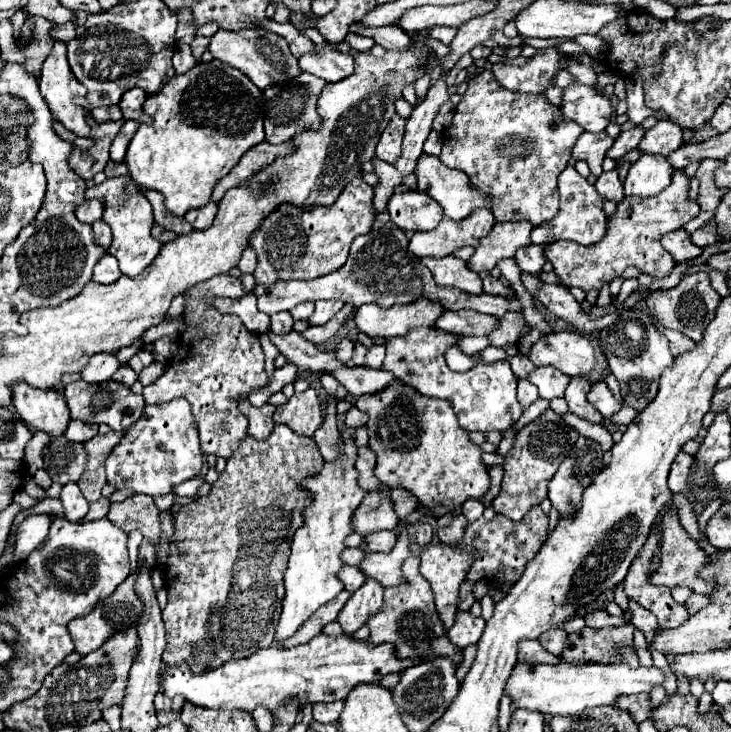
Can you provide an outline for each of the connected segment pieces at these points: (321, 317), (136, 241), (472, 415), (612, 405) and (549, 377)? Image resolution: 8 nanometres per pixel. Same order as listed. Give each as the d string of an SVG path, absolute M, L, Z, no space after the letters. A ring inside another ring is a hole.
M319 300L319 302L315 304L313 316L309 318L309 324L311 324L311 326L327 324L327 322L341 310L341 306L343 306L341 300Z
M129 176L107 178L103 184L87 188L85 198L97 198L105 206L103 222L109 224L113 232L113 242L107 248L107 252L119 260L121 272L129 278L135 278L137 274L141 274L151 264L151 260L155 260L161 244L155 238L151 238L151 226L153 226L151 204L147 204L147 198L139 192L137 184Z
M415 328L411 330L407 336L403 338L385 338L385 360L383 360L383 370L389 370L393 372L399 380L403 380L405 384L413 386L419 394L423 396L431 396L431 398L439 398L439 400L447 400L451 402L455 414L457 414L457 420L459 420L459 426L467 432L491 432L491 430L497 430L497 432L503 432L507 430L511 424L515 424L521 416L521 404L517 400L517 376L513 374L511 366L507 360L499 360L499 362L477 362L471 370L467 372L453 372L449 370L447 362L445 362L445 352L453 346L457 346L459 338L451 332L445 332L445 330L439 330L439 328Z
M597 382L591 386L591 390L587 392L587 400L603 414L603 418L611 418L615 412L621 410L621 402L617 402L613 398L613 394L609 392L605 382Z
M551 366L535 368L529 374L529 382L539 388L539 396L545 400L563 398L563 392L565 392L569 380L571 380L569 376L565 376L563 372L559 372L557 368L551 368Z

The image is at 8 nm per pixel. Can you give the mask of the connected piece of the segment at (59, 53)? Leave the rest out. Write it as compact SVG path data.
M55 42L51 56L47 56L43 62L39 88L41 96L49 104L49 110L67 130L77 136L89 136L91 128L83 116L83 108L73 102L73 96L83 96L85 88L79 84L67 64L65 42Z

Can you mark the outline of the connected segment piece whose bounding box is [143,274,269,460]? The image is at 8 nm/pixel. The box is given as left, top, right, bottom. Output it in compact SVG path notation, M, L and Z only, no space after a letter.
M219 274L187 290L187 304L183 310L185 332L179 334L179 356L157 382L143 388L147 404L163 404L173 398L185 398L191 404L195 424L199 428L203 454L231 458L239 442L247 436L247 418L237 410L239 400L247 398L251 390L267 386L263 350L257 334L249 332L235 314L221 314L215 306L207 304L209 296L227 296L233 300L243 298L247 292L235 276Z

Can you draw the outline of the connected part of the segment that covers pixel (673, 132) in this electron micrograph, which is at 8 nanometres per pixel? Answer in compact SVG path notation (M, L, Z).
M657 122L651 130L645 132L639 142L639 152L643 154L663 154L669 156L683 144L683 130L673 122Z

